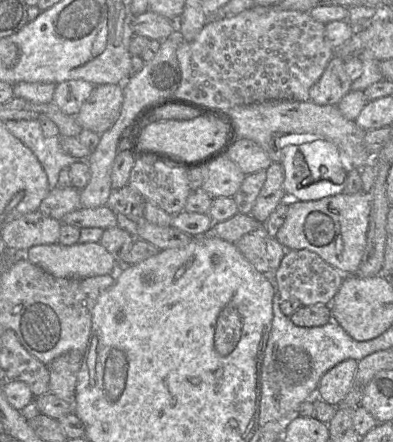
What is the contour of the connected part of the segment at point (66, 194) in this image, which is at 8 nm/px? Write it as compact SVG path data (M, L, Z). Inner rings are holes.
M73 186L67 188L55 187L49 190L42 200L39 211L50 218L61 220L67 213L82 208L80 191Z

